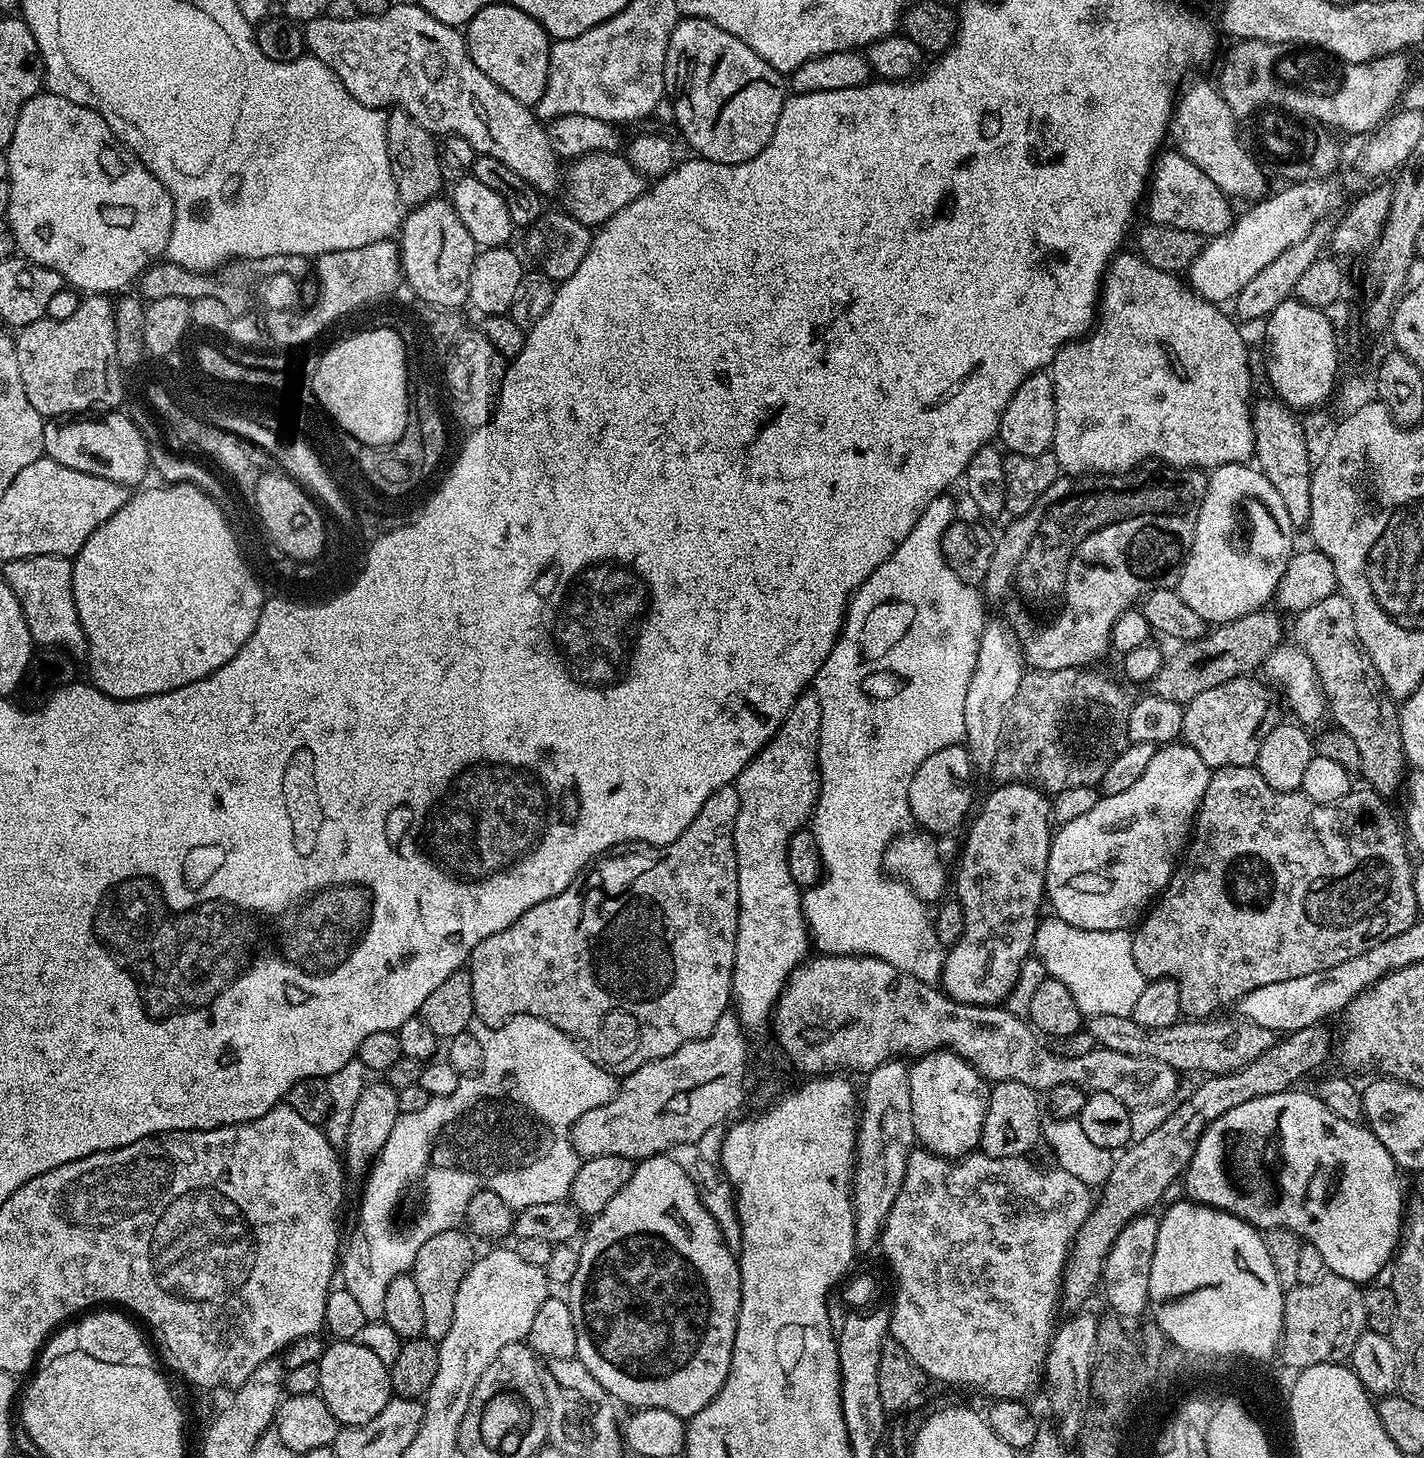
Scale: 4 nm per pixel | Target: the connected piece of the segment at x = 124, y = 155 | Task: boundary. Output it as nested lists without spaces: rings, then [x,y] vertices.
[[[47,90],[41,91],[39,94],[30,97],[26,103],[22,106],[22,110],[18,114],[18,122],[14,126],[14,138],[8,144],[6,149],[6,155],[8,158],[8,169],[10,170],[10,198],[8,199],[8,211],[6,213],[6,219],[8,224],[12,228],[12,233],[16,239],[16,246],[19,252],[19,255],[25,260],[31,260],[34,264],[40,264],[43,268],[49,268],[54,270],[58,274],[62,274],[62,278],[69,284],[71,287],[79,290],[84,294],[113,294],[112,292],[119,293],[121,290],[119,288],[124,288],[128,283],[135,281],[139,277],[140,273],[144,271],[145,268],[149,268],[152,264],[157,263],[167,253],[168,243],[170,242],[170,230],[174,226],[174,206],[172,205],[172,199],[168,191],[162,186],[162,182],[158,182],[158,178],[154,178],[154,174],[150,174],[150,170],[144,163],[140,160],[137,160],[127,148],[121,146],[116,138],[116,135],[110,130],[110,126],[107,122],[100,117],[99,112],[95,108],[87,108],[82,106],[78,102],[70,102],[70,98],[62,98],[57,92],[49,92]]]

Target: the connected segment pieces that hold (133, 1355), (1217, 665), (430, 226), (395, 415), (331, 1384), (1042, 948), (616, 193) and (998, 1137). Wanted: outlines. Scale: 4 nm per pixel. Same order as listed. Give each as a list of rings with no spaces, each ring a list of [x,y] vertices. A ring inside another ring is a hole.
[[[98,1308],[89,1311],[76,1321],[67,1323],[45,1341],[44,1347],[38,1353],[37,1369],[46,1369],[55,1359],[72,1353],[89,1354],[90,1358],[110,1365],[153,1368],[156,1364],[153,1347],[149,1344],[143,1329],[140,1330],[138,1327],[140,1326],[127,1313],[116,1308]]]
[[[1263,608],[1243,615],[1234,622],[1217,625],[1205,633],[1202,639],[1187,641],[1177,647],[1180,649],[1172,656],[1170,654],[1165,657],[1163,666],[1150,682],[1153,695],[1186,705],[1200,692],[1261,669],[1273,650],[1283,643],[1284,624],[1280,618],[1281,613],[1270,609]]]
[[[437,198],[411,209],[398,229],[398,243],[400,266],[412,292],[416,291],[436,310],[454,310],[468,304],[470,266],[474,266],[478,249],[466,226],[462,226],[451,199]]]
[[[383,328],[372,336],[360,335],[359,339],[338,346],[328,360],[320,363],[319,370],[314,370],[316,392],[328,404],[330,414],[338,414],[338,422],[343,422],[354,436],[360,436],[363,443],[385,440],[390,446],[407,430],[410,407],[405,377],[404,343],[396,332],[384,334]]]
[[[337,1340],[329,1343],[318,1361],[320,1387],[318,1395],[330,1406],[337,1424],[349,1428],[362,1426],[370,1418],[378,1418],[388,1401],[393,1399],[392,1373],[371,1350],[356,1340]]]
[[[1054,914],[1036,925],[1034,956],[1044,964],[1051,979],[1062,982],[1085,1017],[1114,1014],[1131,1016],[1146,983],[1132,953],[1132,932],[1118,930],[1082,930],[1062,922]]]
[[[595,152],[581,156],[566,172],[568,200],[572,203],[571,215],[589,226],[605,224],[618,210],[626,210],[630,202],[638,199],[646,190],[646,178],[632,166],[627,155],[616,152]]]
[[[995,1081],[988,1089],[988,1105],[986,1118],[982,1122],[979,1151],[990,1158],[1027,1157],[1028,1151],[1042,1140],[1042,1100],[1036,1096],[1039,1096],[1037,1089],[1026,1086],[1026,1082]]]

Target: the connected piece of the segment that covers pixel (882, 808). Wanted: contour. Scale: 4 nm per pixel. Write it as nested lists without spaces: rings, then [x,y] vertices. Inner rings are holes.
[[[942,494],[931,500],[926,506],[926,510],[922,510],[922,514],[914,522],[910,534],[906,534],[906,538],[902,538],[902,542],[896,547],[894,554],[890,554],[890,558],[886,558],[886,562],[882,562],[882,566],[878,566],[878,570],[874,570],[874,574],[870,574],[870,578],[866,578],[864,585],[852,594],[852,599],[848,601],[848,611],[844,617],[840,637],[830,650],[826,662],[822,662],[814,681],[814,691],[818,702],[822,705],[822,730],[818,745],[820,797],[816,799],[816,809],[812,811],[810,827],[820,851],[822,875],[818,884],[803,893],[800,905],[804,911],[804,921],[808,923],[811,943],[815,947],[817,944],[820,947],[817,949],[821,953],[830,956],[873,956],[879,960],[890,962],[890,966],[902,968],[904,964],[908,964],[914,958],[914,947],[919,941],[922,918],[926,915],[926,905],[924,901],[916,897],[914,890],[910,890],[903,880],[897,880],[884,871],[884,851],[897,836],[909,827],[907,824],[910,824],[912,820],[908,795],[910,794],[910,782],[914,778],[918,766],[922,766],[922,762],[926,762],[926,758],[930,758],[930,754],[938,754],[938,750],[951,744],[959,744],[964,740],[966,686],[970,686],[970,678],[974,674],[980,635],[984,633],[986,623],[985,601],[982,599],[981,593],[973,585],[963,584],[958,578],[958,574],[954,574],[954,570],[950,570],[950,566],[944,564],[942,534],[946,534],[946,530],[952,525],[953,519],[957,515],[956,504],[950,497],[951,495]]]

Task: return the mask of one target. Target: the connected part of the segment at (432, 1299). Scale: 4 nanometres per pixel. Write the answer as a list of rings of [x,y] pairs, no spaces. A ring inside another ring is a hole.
[[[459,1227],[442,1230],[442,1234],[434,1234],[423,1241],[412,1260],[410,1274],[418,1285],[418,1294],[422,1297],[423,1339],[439,1342],[450,1334],[450,1325],[454,1323],[454,1302],[458,1298],[458,1286],[462,1286],[462,1278],[471,1270],[474,1263],[472,1256],[474,1240],[467,1231]]]

